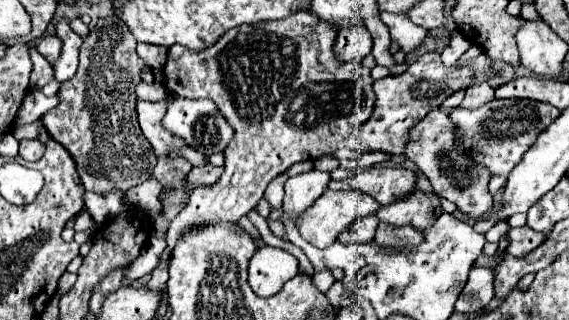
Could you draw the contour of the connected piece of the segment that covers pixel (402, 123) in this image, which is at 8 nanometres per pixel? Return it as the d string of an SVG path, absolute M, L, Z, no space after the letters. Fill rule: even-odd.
M438 52L422 54L414 64L408 66L404 74L386 76L382 80L374 80L372 88L376 94L376 108L372 116L356 128L352 136L352 148L358 152L386 152L386 154L404 154L404 146L408 144L408 132L416 126L428 112L440 108L440 104L458 90L470 88L470 84L480 84L496 76L498 72L492 68L492 60L482 52L478 58L470 60L466 66L444 66Z

